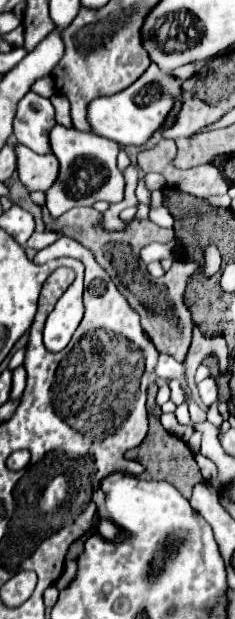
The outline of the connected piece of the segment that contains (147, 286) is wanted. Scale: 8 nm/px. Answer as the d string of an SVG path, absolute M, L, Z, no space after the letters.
M42 205L42 211L44 211L46 229L62 231L62 235L72 237L78 243L84 243L84 247L88 247L96 255L98 263L112 277L112 281L116 283L120 293L128 299L130 307L140 315L144 333L154 341L156 349L160 353L168 353L176 361L184 363L188 349L190 349L190 343L192 343L192 329L194 329L192 315L190 315L188 307L184 305L184 291L186 291L190 277L200 271L200 263L186 261L180 267L172 267L164 277L152 279L146 265L140 259L140 251L146 245L146 237L150 237L150 233L162 231L162 227L152 225L152 229L150 229L150 227L146 227L144 221L134 219L132 223L128 223L128 231L124 231L124 233L104 233L98 227L100 213L94 211L92 207L74 207L70 211L66 211L56 221L48 215L48 209L44 205Z

